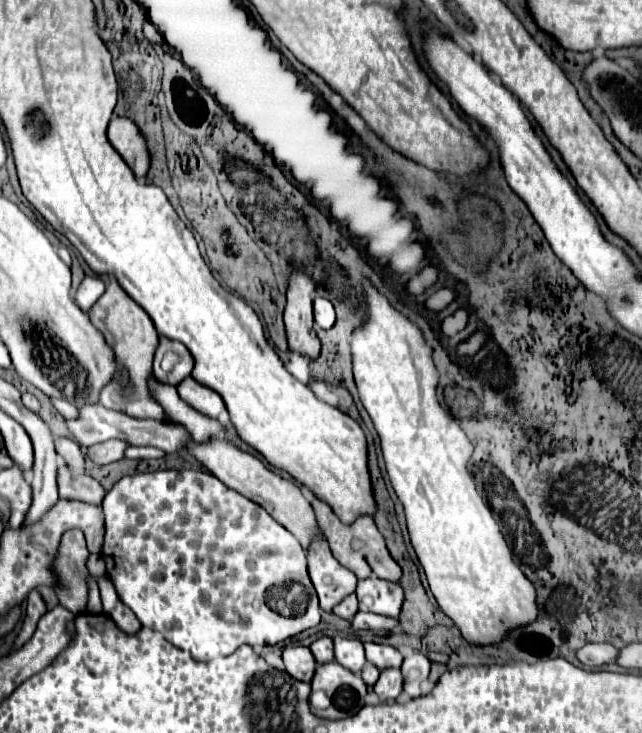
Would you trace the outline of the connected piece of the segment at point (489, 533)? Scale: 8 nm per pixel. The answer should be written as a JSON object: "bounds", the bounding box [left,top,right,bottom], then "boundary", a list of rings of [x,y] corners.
{"bounds":[351,280,537,646],"boundary":[[[363,280],[363,286],[365,286],[365,306],[367,306],[367,316],[363,322],[359,322],[355,334],[353,334],[353,340],[351,340],[351,346],[353,346],[353,376],[355,376],[355,382],[357,382],[357,390],[359,390],[359,396],[361,396],[361,402],[365,406],[365,410],[369,412],[373,424],[375,424],[375,430],[381,438],[381,450],[383,450],[383,456],[385,456],[385,464],[387,464],[387,472],[389,472],[389,478],[391,478],[391,486],[395,488],[399,500],[403,502],[405,506],[405,516],[407,516],[407,528],[409,528],[409,536],[411,536],[411,544],[417,552],[417,558],[425,570],[425,576],[427,576],[427,582],[429,582],[429,588],[439,604],[439,608],[453,620],[453,624],[459,628],[459,632],[463,634],[463,638],[473,644],[473,646],[489,646],[489,644],[501,644],[501,640],[505,640],[505,636],[515,630],[515,628],[521,628],[521,626],[527,626],[531,622],[537,620],[537,592],[535,592],[535,586],[527,580],[527,576],[519,570],[519,566],[513,562],[513,556],[511,556],[511,550],[501,534],[501,528],[497,524],[497,520],[493,518],[493,512],[491,508],[487,506],[487,502],[481,498],[481,494],[477,492],[477,486],[475,486],[475,480],[473,480],[473,474],[469,470],[469,458],[473,454],[473,444],[469,442],[469,438],[465,436],[465,432],[459,428],[457,420],[451,418],[449,410],[445,406],[439,404],[437,400],[437,368],[433,366],[433,358],[431,358],[431,348],[427,348],[425,340],[423,340],[423,334],[421,330],[409,320],[405,318],[401,312],[397,312],[383,294],[379,294],[369,280]]]}

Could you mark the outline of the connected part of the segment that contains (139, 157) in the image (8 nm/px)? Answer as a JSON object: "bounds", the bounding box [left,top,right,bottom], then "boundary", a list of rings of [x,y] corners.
{"bounds":[109,116,149,178],"boundary":[[[115,116],[109,124],[109,142],[127,162],[127,166],[135,172],[137,178],[145,176],[149,170],[149,150],[145,144],[145,136],[139,126],[131,118]]]}

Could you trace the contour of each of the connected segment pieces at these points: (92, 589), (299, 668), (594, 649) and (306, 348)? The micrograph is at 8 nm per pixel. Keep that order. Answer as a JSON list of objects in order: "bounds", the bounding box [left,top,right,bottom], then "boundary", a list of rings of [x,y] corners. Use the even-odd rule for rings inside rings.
[{"bounds":[87,578,101,614],"boundary":[[[89,578],[87,582],[89,588],[89,602],[87,602],[87,612],[89,614],[99,614],[101,612],[101,598],[99,598],[99,588],[97,588],[97,580]]]},{"bounds":[283,646,317,682],"boundary":[[[287,646],[283,650],[283,662],[285,662],[285,670],[293,678],[297,678],[301,682],[311,682],[317,662],[315,662],[309,648],[305,648],[305,646]]]},{"bounds":[577,644,619,666],"boundary":[[[587,644],[583,648],[577,650],[577,658],[585,664],[585,666],[603,666],[609,664],[617,658],[619,650],[611,644]]]},{"bounds":[285,272,321,360],"boundary":[[[295,272],[289,282],[285,306],[285,332],[289,350],[299,352],[309,360],[315,360],[321,354],[321,340],[313,332],[313,290],[313,280],[303,272]]]}]

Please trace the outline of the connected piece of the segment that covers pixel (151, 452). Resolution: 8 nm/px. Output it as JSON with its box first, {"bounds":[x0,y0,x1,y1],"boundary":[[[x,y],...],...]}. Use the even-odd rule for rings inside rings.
{"bounds":[125,446,165,460],"boundary":[[[131,446],[131,450],[125,454],[127,458],[137,458],[137,460],[147,460],[147,458],[163,458],[165,452],[153,446]]]}

